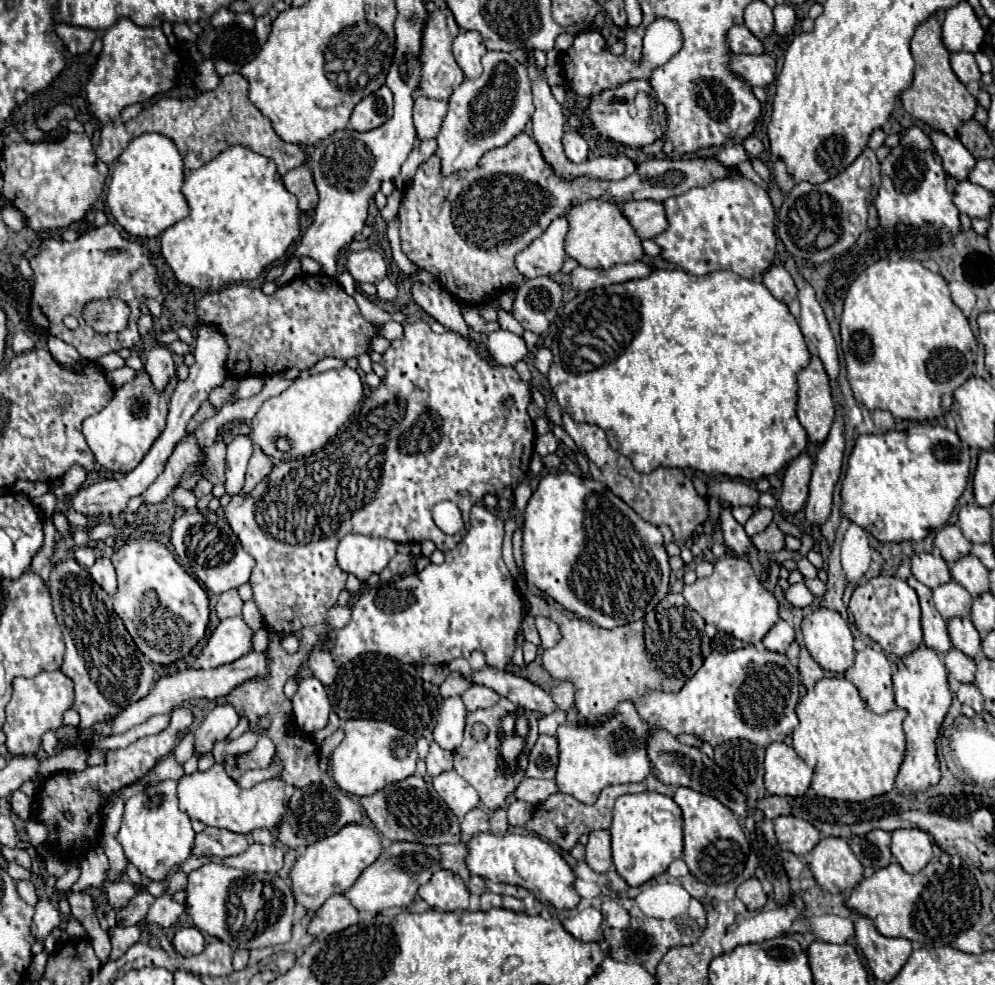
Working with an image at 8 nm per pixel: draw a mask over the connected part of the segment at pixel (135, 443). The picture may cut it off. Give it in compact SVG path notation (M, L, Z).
M142 368L134 376L134 380L126 382L122 388L114 392L114 398L104 406L104 410L84 420L82 432L100 466L104 466L110 472L128 474L142 462L142 458L148 454L148 450L152 448L152 444L158 440L158 436L166 426L168 404L176 384L178 378L172 376L170 382L164 386L164 390L158 392L152 386L148 372Z

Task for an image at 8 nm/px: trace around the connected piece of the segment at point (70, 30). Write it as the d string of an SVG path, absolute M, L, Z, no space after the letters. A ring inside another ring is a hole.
M56 24L55 31L70 54L84 54L84 52L88 52L92 48L92 42L96 40L96 32L88 30L88 28Z

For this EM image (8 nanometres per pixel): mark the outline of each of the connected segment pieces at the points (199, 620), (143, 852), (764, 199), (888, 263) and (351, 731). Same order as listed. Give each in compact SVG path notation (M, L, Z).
M128 538L118 550L114 550L112 564L118 574L118 590L112 596L114 612L122 618L138 650L150 662L162 664L162 666L170 666L186 658L192 652L192 648L204 638L208 622L210 622L210 600L204 588L188 572L184 572L182 566L172 556L172 552L154 538Z
M166 780L158 786L146 788L146 792L130 796L124 806L122 828L116 832L116 840L122 844L126 860L132 862L148 880L162 880L174 866L180 866L190 856L194 830L190 818L178 810L176 782Z
M730 174L706 186L692 188L686 194L667 199L663 205L668 218L668 228L654 238L654 242L662 250L660 252L662 260L694 276L706 276L716 270L732 270L746 280L752 278L758 280L770 268L776 254L776 242L778 242L774 234L774 220L776 220L774 208L768 192L762 186L754 184L752 180L744 178L742 174Z
M882 258L870 264L850 286L840 318L842 350L854 398L872 410L890 410L902 420L932 420L952 406L952 392L974 374L976 338L964 312L952 302L948 282L918 260Z
M346 720L344 726L344 740L334 750L334 756L330 756L330 768L332 778L338 784L340 790L352 794L352 796L372 796L374 792L382 790L388 784L400 782L416 772L416 754L412 750L410 760L398 760L394 746L404 742L406 732L398 730L396 726L388 722L378 720Z

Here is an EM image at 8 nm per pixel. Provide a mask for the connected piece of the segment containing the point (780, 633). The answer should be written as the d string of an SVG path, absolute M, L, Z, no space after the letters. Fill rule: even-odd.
M778 620L776 626L764 636L762 644L766 646L766 650L770 652L778 652L778 654L784 654L788 650L788 646L792 644L794 640L794 630L784 622L784 620Z

